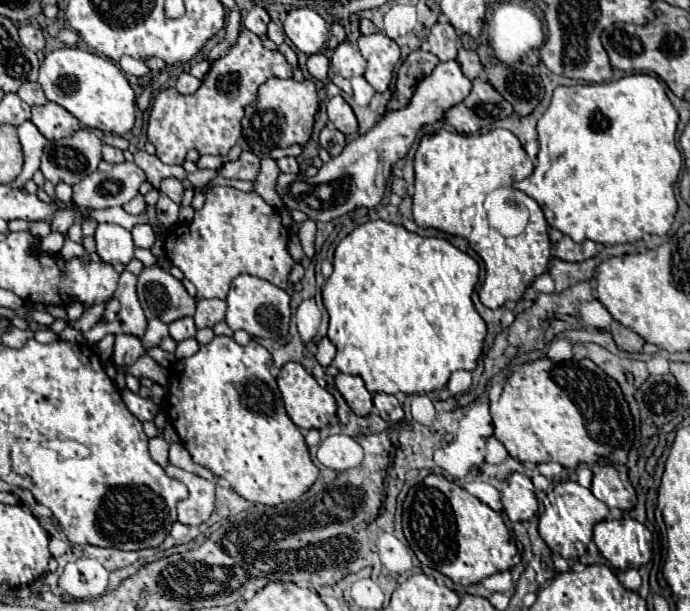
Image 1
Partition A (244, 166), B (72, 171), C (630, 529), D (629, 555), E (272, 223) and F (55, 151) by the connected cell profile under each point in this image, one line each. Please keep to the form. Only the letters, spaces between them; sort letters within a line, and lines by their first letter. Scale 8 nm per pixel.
A
B F
C D
E

